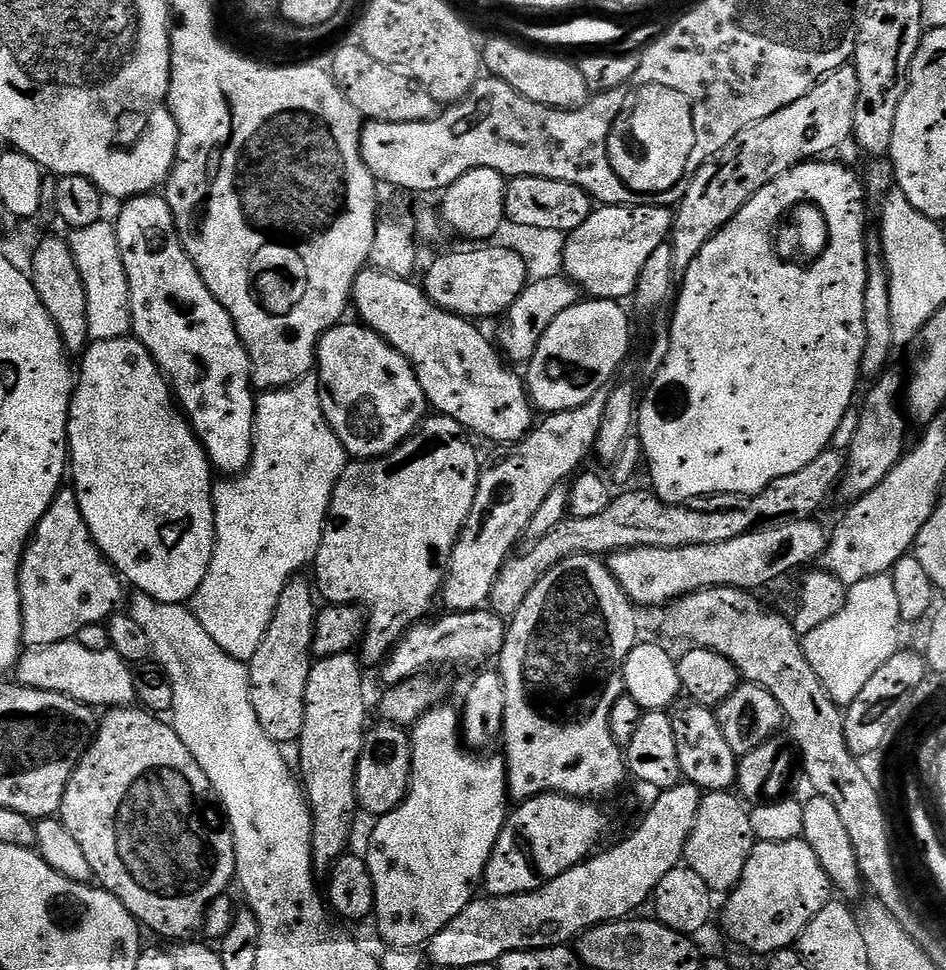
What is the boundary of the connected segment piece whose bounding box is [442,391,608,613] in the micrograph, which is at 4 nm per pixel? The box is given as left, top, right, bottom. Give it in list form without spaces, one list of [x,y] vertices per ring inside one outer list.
[[[603,391],[574,410],[545,415],[544,421],[541,424],[539,421],[527,436],[517,444],[496,450],[492,461],[481,467],[474,506],[460,532],[460,541],[454,546],[448,574],[444,577],[442,604],[449,613],[483,609],[488,604],[488,595],[498,574],[513,555],[512,547],[519,542],[520,535],[527,533],[530,518],[534,518],[538,506],[542,506],[554,486],[571,481],[581,471],[580,463],[593,455],[607,401],[608,392]]]

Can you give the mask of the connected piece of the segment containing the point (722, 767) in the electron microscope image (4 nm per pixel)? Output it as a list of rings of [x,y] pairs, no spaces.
[[[680,698],[672,705],[670,715],[674,738],[678,742],[681,777],[705,793],[729,791],[736,784],[738,754],[730,750],[730,745],[726,743],[726,734],[722,734],[722,726],[718,726],[715,711],[701,704],[693,704],[687,698]]]

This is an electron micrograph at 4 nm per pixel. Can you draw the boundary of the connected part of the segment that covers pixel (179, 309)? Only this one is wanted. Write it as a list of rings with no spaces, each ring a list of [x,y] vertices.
[[[160,194],[134,196],[123,201],[119,208],[120,213],[114,217],[114,223],[122,266],[126,266],[128,279],[128,297],[132,307],[131,335],[150,350],[172,389],[177,405],[196,431],[213,469],[217,473],[224,472],[220,474],[225,477],[235,478],[248,469],[256,435],[256,396],[248,352],[238,338],[238,330],[230,314],[226,314],[222,302],[210,294],[206,282],[202,282],[194,262],[186,254],[167,199]]]

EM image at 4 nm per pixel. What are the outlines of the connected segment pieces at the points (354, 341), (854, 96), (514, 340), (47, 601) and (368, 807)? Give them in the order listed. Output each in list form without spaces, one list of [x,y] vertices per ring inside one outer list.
[[[341,322],[331,328],[316,348],[322,414],[349,457],[374,460],[393,452],[417,431],[429,415],[430,405],[408,357],[391,348],[378,333],[371,332],[363,323],[348,323]]]
[[[844,65],[825,77],[798,102],[794,102],[776,114],[772,114],[770,118],[742,130],[742,134],[738,134],[738,138],[730,141],[720,153],[711,160],[707,160],[696,171],[686,194],[674,208],[670,233],[673,273],[682,274],[690,266],[690,262],[694,262],[694,258],[698,258],[702,246],[706,246],[706,242],[710,242],[712,236],[715,236],[720,229],[725,228],[738,214],[738,210],[742,210],[742,206],[746,206],[746,202],[750,202],[750,198],[754,198],[754,194],[758,194],[758,190],[762,190],[762,186],[774,182],[796,164],[829,155],[828,152],[853,137],[854,108],[857,106],[859,85],[855,65]]]
[[[561,274],[541,281],[533,280],[522,290],[515,302],[509,306],[502,316],[504,325],[500,328],[498,348],[513,365],[524,366],[531,360],[542,334],[550,330],[550,322],[562,314],[562,310],[570,310],[570,306],[579,304],[582,299],[581,289],[577,288],[567,276]]]
[[[61,487],[50,510],[38,522],[20,563],[23,643],[41,648],[76,638],[83,627],[103,625],[124,600],[126,584],[104,558],[82,518],[76,489]]]
[[[373,723],[364,733],[364,745],[356,771],[356,802],[359,811],[369,812],[372,818],[393,812],[408,795],[408,783],[412,780],[411,735],[403,727],[379,723]]]

